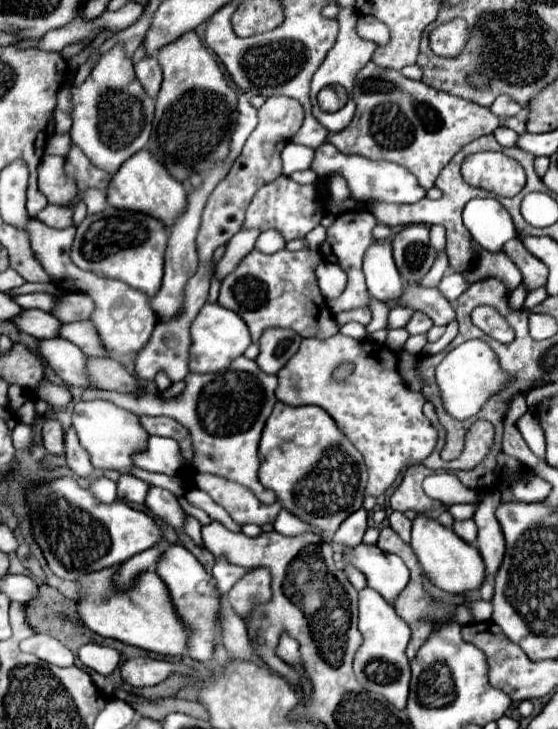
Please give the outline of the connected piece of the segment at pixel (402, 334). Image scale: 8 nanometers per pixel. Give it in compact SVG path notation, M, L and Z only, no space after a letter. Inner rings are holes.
M397 328L388 330L385 345L391 349L399 349L401 345L406 343L408 332L405 328Z

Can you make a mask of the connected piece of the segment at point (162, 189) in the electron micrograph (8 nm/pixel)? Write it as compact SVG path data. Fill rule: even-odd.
M147 149L137 151L137 155L129 157L117 175L111 177L111 183L107 187L107 201L109 205L117 209L135 209L141 213L157 215L167 227L173 223L173 219L185 209L187 193L181 189L181 183L161 165L157 163L155 155Z

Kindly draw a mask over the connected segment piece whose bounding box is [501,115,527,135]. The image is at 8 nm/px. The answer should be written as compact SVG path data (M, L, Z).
M517 115L517 117L511 117L511 119L501 119L501 123L505 125L505 127L509 127L509 129L513 129L513 131L517 131L519 135L527 129L527 121L521 117L521 115Z

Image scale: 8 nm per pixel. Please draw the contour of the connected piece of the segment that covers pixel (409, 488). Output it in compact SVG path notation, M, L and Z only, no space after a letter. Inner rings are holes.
M421 465L409 467L403 475L401 485L391 495L391 507L395 511L401 511L401 513L405 513L405 511L415 511L419 515L433 513L433 499L429 499L421 489L421 481L429 473L431 471L427 467L421 467Z

